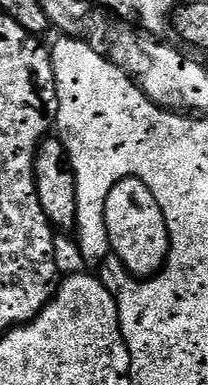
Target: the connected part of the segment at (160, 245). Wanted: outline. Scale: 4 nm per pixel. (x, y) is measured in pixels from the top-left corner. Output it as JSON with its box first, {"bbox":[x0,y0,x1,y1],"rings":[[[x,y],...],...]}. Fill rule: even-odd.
{"bbox":[106,179,169,277],"rings":[[[141,179],[119,181],[109,192],[106,201],[106,225],[112,254],[137,277],[152,277],[165,266],[169,255],[169,230],[159,209],[157,193],[147,189]]]}

